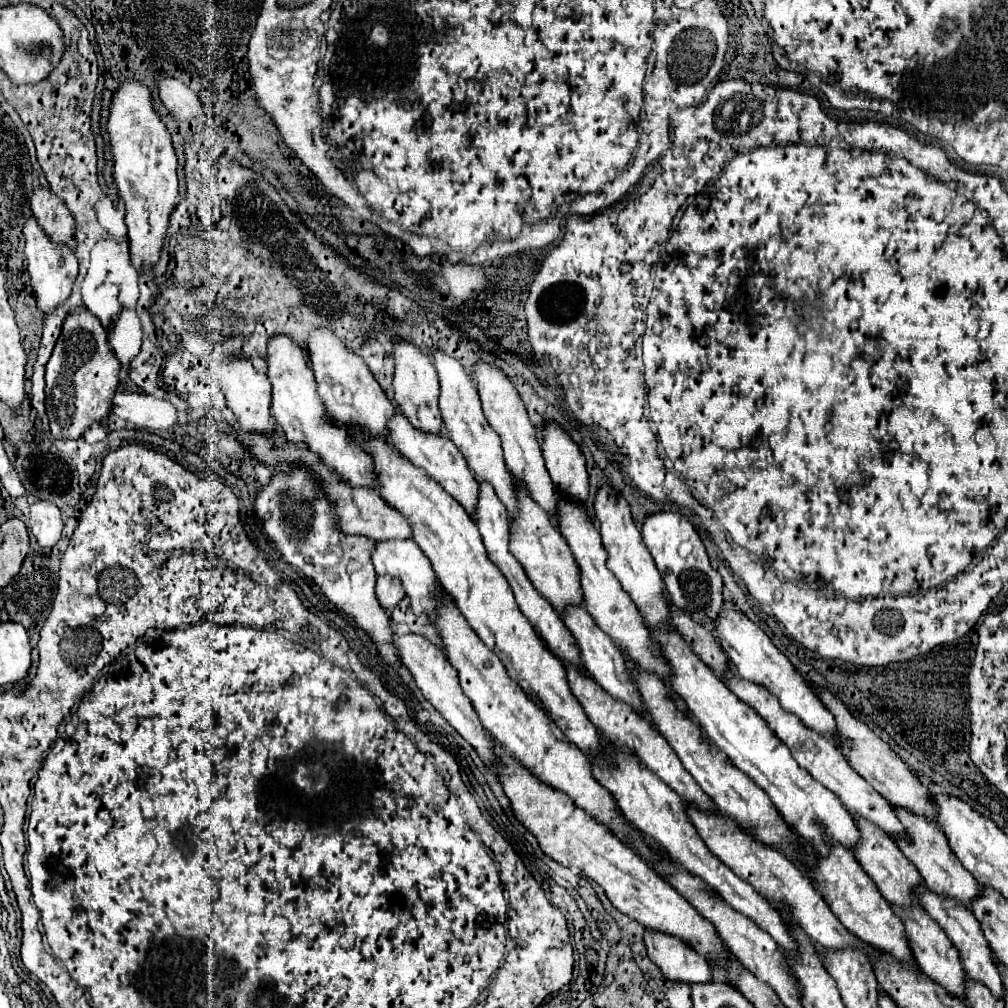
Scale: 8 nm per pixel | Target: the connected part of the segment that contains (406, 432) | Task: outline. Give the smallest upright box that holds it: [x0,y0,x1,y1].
[388,412,480,514]

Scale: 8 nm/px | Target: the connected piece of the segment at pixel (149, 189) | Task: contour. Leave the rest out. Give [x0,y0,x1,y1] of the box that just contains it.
[106,78,178,270]

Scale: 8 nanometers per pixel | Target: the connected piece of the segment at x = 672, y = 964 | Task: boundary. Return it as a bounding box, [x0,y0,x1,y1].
[646,930,712,984]

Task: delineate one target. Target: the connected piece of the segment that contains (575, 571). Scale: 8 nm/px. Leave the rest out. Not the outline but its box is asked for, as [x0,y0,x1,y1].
[510,482,584,614]

